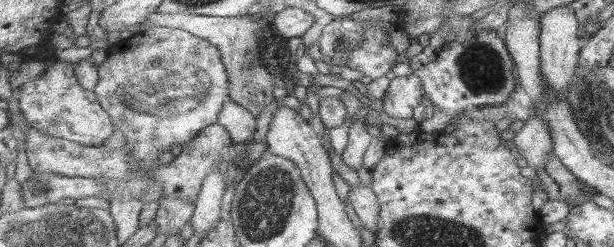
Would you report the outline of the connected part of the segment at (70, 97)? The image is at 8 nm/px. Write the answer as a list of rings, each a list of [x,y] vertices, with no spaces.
[[[54,60],[40,78],[23,83],[18,93],[19,109],[27,123],[51,136],[72,140],[80,145],[102,146],[117,130],[112,117],[100,104],[95,90],[84,88],[70,62]]]

